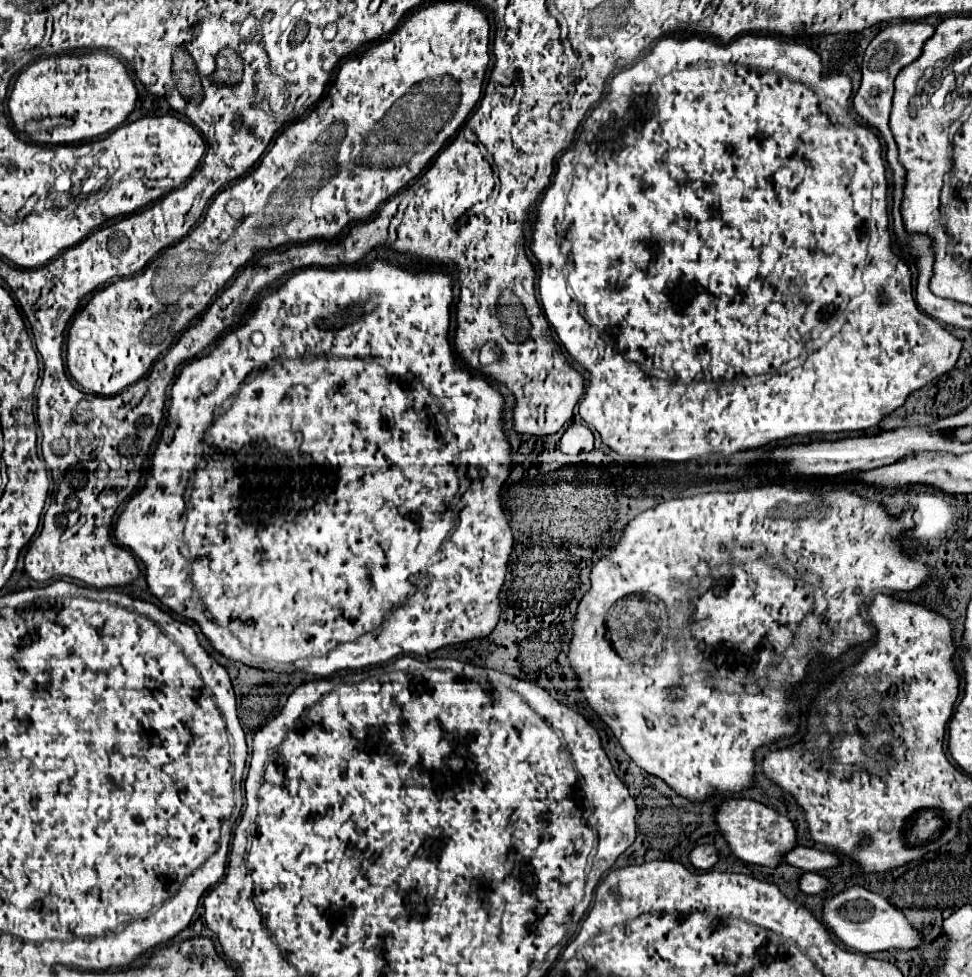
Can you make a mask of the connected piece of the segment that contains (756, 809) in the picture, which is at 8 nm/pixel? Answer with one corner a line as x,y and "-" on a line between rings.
751,799
725,801
717,809
717,823
719,823
719,829
725,835
731,851
747,863
775,869
783,863
785,853
789,853
791,849
797,847
797,831
793,827
793,823
787,817
765,807
763,803
757,803

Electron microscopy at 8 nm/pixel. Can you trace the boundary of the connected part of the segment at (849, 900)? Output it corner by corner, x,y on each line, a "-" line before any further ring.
849,887
847,891
831,897
823,909
823,921
835,937
857,953
877,953
885,949
919,949
925,945
925,935
915,929
909,919
895,909
887,899
863,887

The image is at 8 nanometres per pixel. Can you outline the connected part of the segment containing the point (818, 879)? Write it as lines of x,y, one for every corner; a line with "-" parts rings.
805,873
799,881
799,887
803,893
821,893
825,889
829,889
829,879
817,875
817,873

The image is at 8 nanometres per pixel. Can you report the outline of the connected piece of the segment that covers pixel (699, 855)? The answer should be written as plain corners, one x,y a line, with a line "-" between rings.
699,845
691,851
689,855
691,863
695,869
703,869
709,871
717,861
719,861
719,851
713,845

